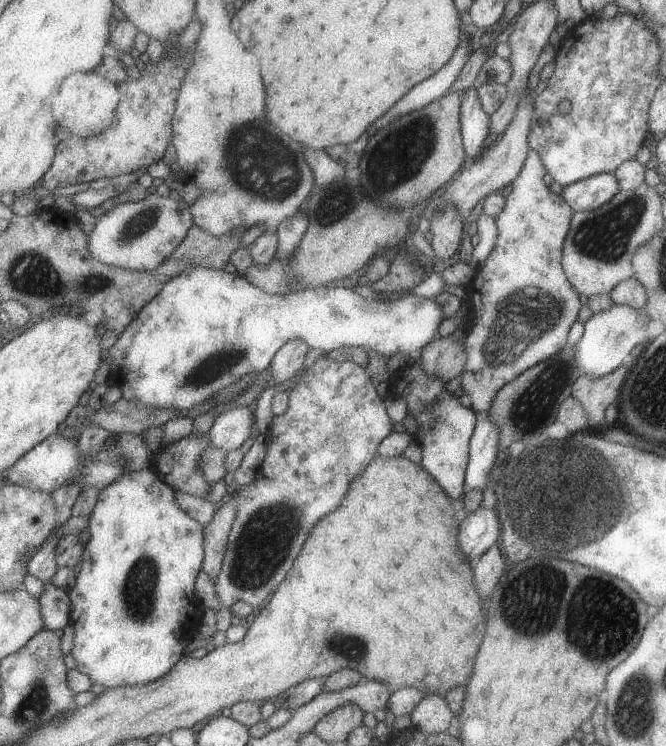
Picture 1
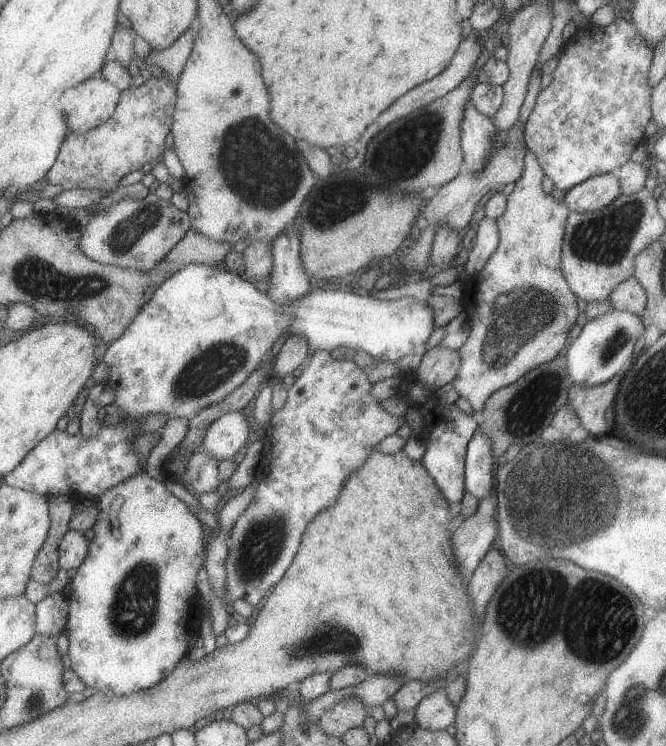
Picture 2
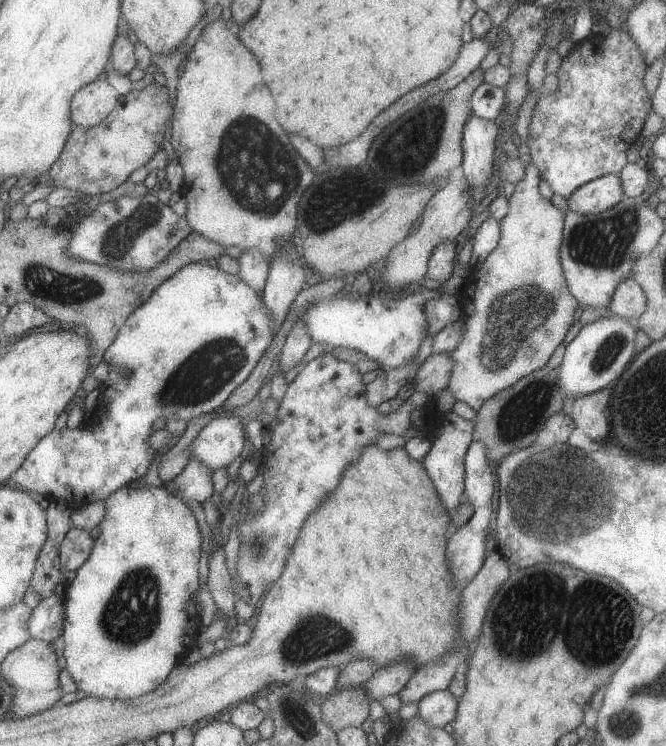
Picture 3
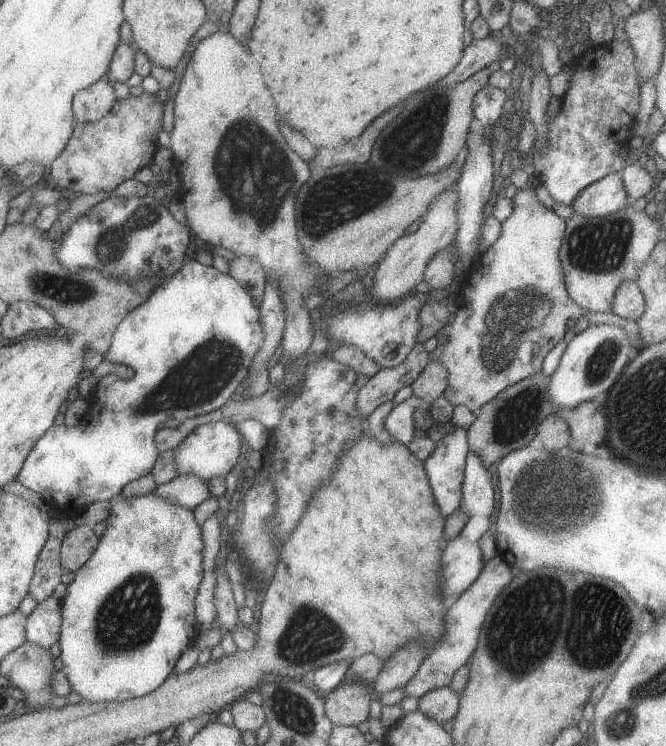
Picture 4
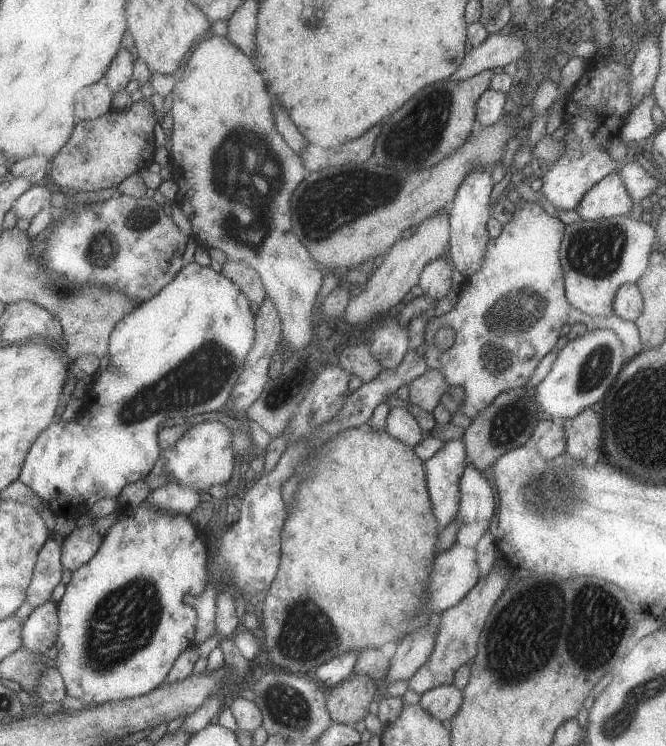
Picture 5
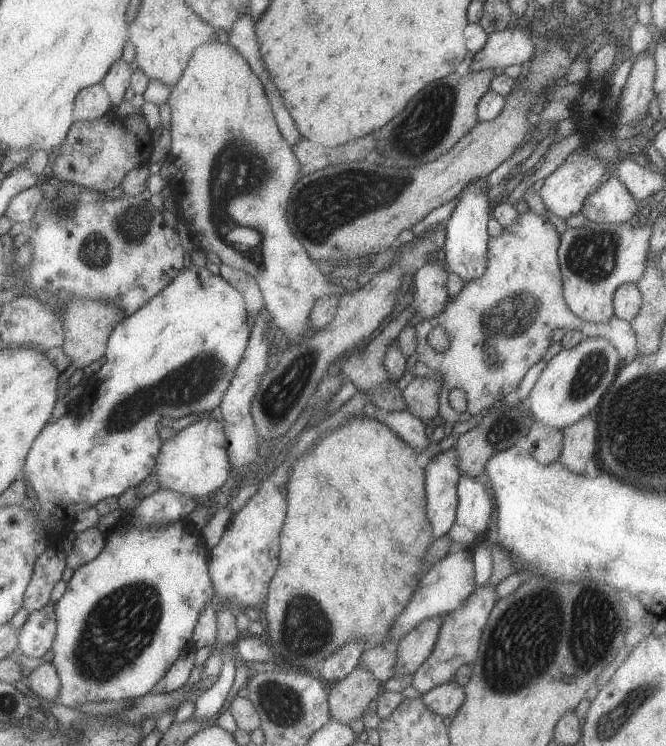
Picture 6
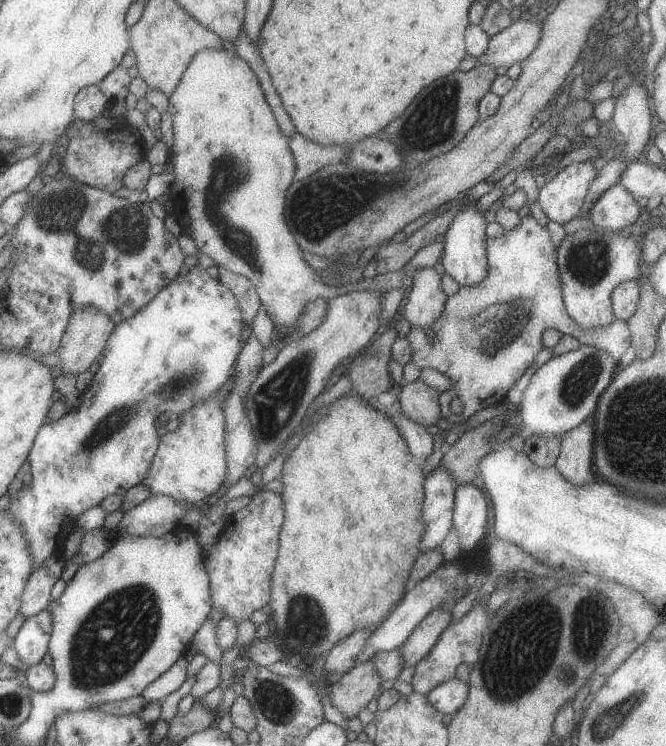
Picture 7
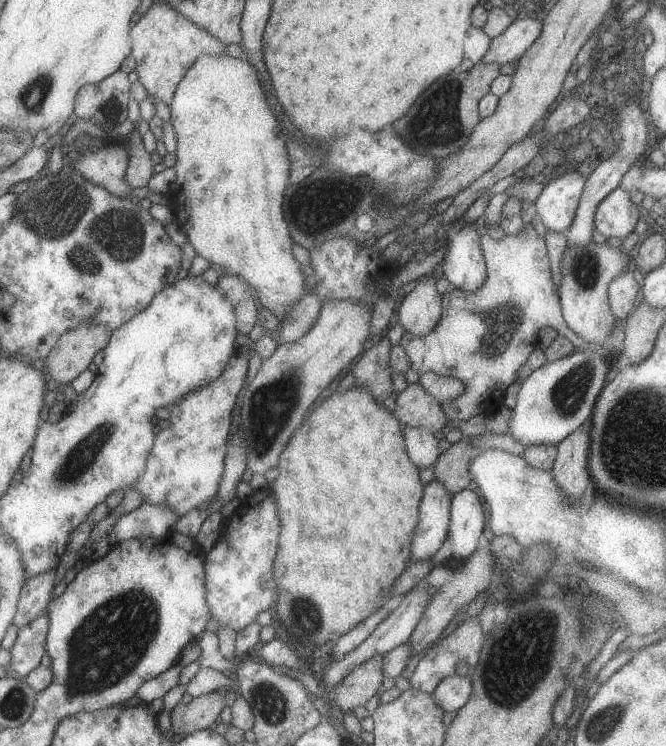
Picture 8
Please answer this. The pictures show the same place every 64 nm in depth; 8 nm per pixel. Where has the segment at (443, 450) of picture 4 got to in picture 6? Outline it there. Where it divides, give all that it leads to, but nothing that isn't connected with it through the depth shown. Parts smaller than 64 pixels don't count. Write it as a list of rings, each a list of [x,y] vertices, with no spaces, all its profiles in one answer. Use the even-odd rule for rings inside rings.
[[[455,445],[438,454],[425,467],[426,510],[428,512],[428,520],[432,524],[432,536],[434,536],[434,539],[448,534],[457,517],[457,486],[461,473],[460,468],[458,468],[458,458],[456,458],[456,450],[454,448],[456,448]]]

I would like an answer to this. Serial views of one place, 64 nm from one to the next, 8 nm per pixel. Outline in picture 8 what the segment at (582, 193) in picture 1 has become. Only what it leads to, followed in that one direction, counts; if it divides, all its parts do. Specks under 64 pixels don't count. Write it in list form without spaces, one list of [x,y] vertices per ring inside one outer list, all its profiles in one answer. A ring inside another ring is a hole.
[[[618,186],[598,204],[595,230],[605,238],[620,242],[634,230],[642,214],[641,207],[632,202],[630,194]]]

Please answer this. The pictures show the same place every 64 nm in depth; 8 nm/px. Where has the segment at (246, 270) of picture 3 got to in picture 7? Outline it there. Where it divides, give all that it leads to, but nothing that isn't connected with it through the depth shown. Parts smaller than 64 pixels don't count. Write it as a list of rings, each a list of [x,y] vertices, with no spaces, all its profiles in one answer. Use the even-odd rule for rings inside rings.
[[[219,267],[219,280],[222,280],[222,284],[226,288],[230,288],[232,294],[236,296],[236,300],[240,304],[240,310],[242,310],[244,323],[252,325],[262,305],[256,286],[246,276],[236,274],[236,272],[222,267]]]

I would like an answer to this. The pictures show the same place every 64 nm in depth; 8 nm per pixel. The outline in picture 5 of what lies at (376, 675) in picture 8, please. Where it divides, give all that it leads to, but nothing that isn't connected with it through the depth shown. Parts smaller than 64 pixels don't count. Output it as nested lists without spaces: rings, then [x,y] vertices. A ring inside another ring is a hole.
[[[353,674],[340,685],[327,690],[328,714],[334,723],[356,724],[367,715],[368,706],[378,692],[377,681],[362,674]]]

